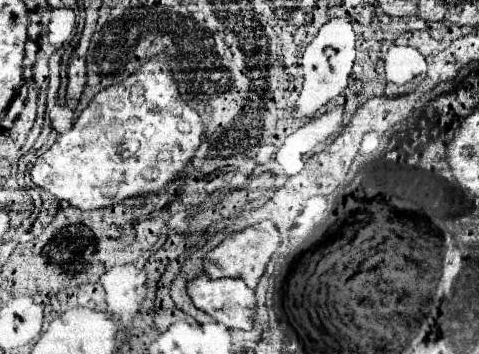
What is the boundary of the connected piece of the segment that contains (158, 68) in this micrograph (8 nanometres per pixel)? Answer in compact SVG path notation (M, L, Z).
M166 55L150 59L142 69L124 79L120 85L100 91L76 119L74 127L60 135L56 143L32 167L32 181L60 201L68 201L82 211L114 205L136 193L156 191L170 183L187 166L200 145L204 123L178 93L172 73L164 65Z

